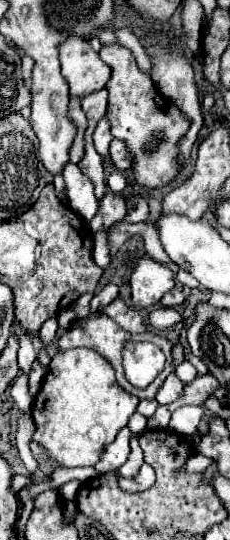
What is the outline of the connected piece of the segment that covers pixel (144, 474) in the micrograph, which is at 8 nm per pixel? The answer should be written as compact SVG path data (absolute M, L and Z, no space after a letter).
M144 463L139 469L139 473L137 473L137 477L135 479L119 479L121 481L121 489L125 489L125 491L131 491L131 493L135 493L135 491L145 491L145 489L149 489L151 485L153 485L153 481L155 481L155 472L153 468Z

